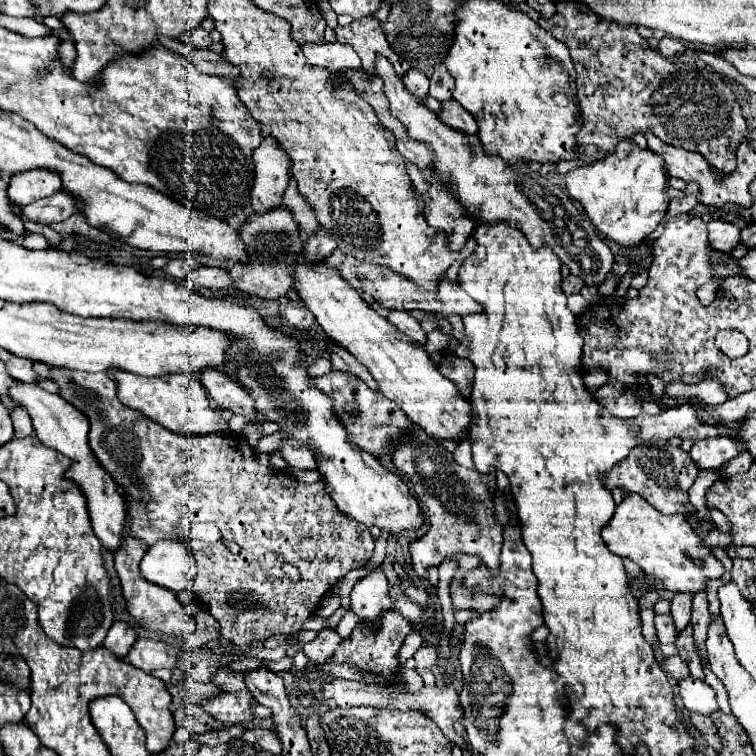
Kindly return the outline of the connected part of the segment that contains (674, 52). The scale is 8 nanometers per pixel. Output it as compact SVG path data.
M662 37L660 45L658 45L658 53L662 57L678 57L682 55L682 51L688 47L688 43L682 43L680 39L672 39L672 37Z

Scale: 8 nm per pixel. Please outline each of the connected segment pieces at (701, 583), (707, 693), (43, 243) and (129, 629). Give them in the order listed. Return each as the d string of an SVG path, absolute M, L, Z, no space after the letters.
M630 493L616 505L614 517L602 529L602 539L612 553L632 559L642 571L654 575L654 579L662 581L664 587L674 593L702 591L706 589L706 579L718 579L724 575L724 567L706 547L700 545L700 537L684 515L662 515L636 493Z
M686 677L686 679L680 679L676 685L680 689L680 699L684 701L684 707L688 711L696 711L702 715L710 715L718 711L716 691L706 681Z
M30 233L24 243L28 249L46 249L48 247L48 239L44 235L38 235L38 233Z
M114 621L112 627L108 629L108 635L104 639L104 645L114 651L114 655L118 657L126 657L128 647L134 643L136 639L136 629L132 625L128 625L126 621Z

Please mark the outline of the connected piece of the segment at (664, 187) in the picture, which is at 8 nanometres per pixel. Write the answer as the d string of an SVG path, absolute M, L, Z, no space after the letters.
M620 137L614 153L598 159L590 165L576 167L566 173L568 193L582 203L586 215L598 227L598 231L620 243L620 245L638 245L644 241L656 225L662 221L668 209L668 173L664 167L664 159L636 145L634 139Z

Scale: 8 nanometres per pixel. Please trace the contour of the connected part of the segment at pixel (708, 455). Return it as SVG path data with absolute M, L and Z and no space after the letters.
M726 437L696 441L690 449L692 461L706 471L718 471L726 461L730 461L738 453L744 453L744 445L738 439L726 439Z

